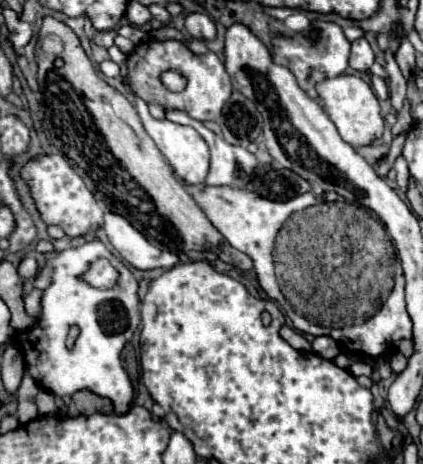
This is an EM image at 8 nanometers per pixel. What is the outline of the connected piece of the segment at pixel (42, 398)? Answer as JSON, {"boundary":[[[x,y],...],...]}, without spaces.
{"boundary":[[[40,391],[36,395],[36,405],[38,405],[40,415],[54,415],[58,411],[58,407],[54,405],[54,397],[48,391]]]}

